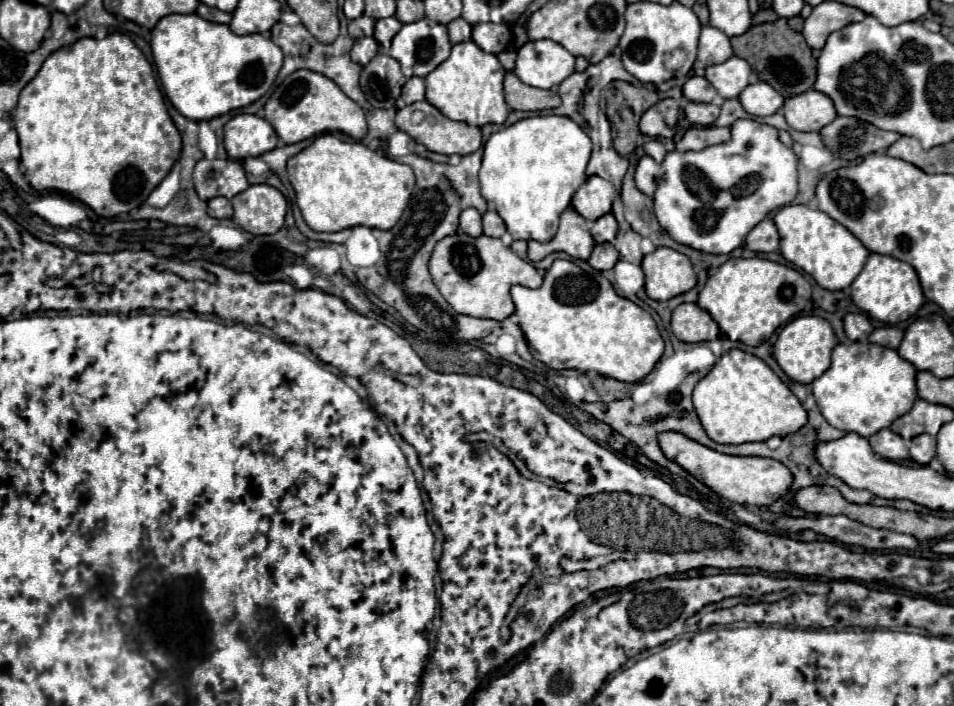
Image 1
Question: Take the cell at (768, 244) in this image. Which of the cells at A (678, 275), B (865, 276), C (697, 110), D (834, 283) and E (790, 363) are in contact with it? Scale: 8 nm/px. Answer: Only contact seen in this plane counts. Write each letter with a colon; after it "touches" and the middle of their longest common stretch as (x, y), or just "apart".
A: apart
B: apart
C: apart
D: touches (778, 233)
E: apart

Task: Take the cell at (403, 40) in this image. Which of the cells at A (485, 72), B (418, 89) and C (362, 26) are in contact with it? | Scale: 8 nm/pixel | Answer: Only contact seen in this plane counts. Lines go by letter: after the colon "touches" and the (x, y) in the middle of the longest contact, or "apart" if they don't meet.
A: touches (441, 62)
B: touches (416, 76)
C: apart

